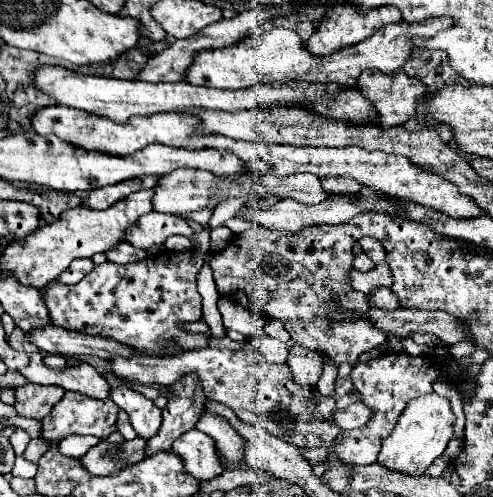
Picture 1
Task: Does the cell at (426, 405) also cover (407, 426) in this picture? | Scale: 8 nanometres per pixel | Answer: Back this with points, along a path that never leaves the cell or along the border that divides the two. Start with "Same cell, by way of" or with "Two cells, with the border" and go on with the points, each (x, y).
Same cell, by way of (414, 416)

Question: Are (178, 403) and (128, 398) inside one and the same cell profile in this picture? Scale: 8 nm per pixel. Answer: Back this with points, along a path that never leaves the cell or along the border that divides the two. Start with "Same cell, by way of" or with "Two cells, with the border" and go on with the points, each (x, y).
Two cells, with the border (148, 440), (154, 437), (156, 433), (159, 433), (159, 428), (163, 421), (162, 410)

